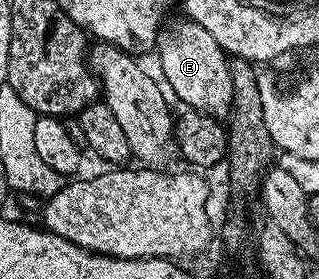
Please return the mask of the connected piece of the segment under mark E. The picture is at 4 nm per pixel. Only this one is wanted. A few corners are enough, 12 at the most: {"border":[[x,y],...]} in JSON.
{"border":[[188,19],[156,36],[162,73],[182,106],[233,104],[230,58]]}

